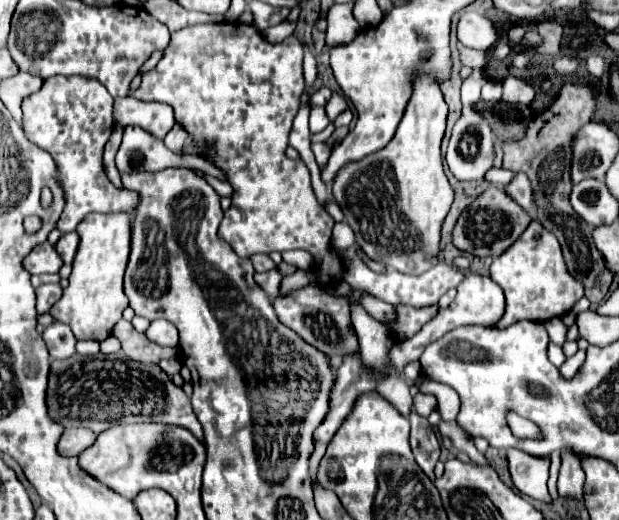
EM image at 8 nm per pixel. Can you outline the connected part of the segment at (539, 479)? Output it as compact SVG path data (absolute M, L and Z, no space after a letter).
M512 448L506 452L506 458L508 458L508 470L510 470L514 486L522 494L550 504L552 498L546 488L550 460L548 458L532 458L528 454L522 454L522 450L512 450Z

